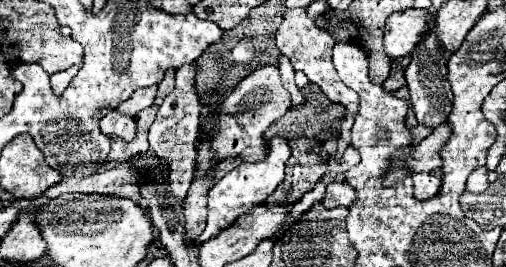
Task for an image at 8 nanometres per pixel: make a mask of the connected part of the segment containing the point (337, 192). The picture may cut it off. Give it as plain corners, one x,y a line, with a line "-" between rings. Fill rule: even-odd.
331,182
327,184
327,194
321,204
325,208
337,208
337,206
349,208
353,202
355,202
355,190
347,182

